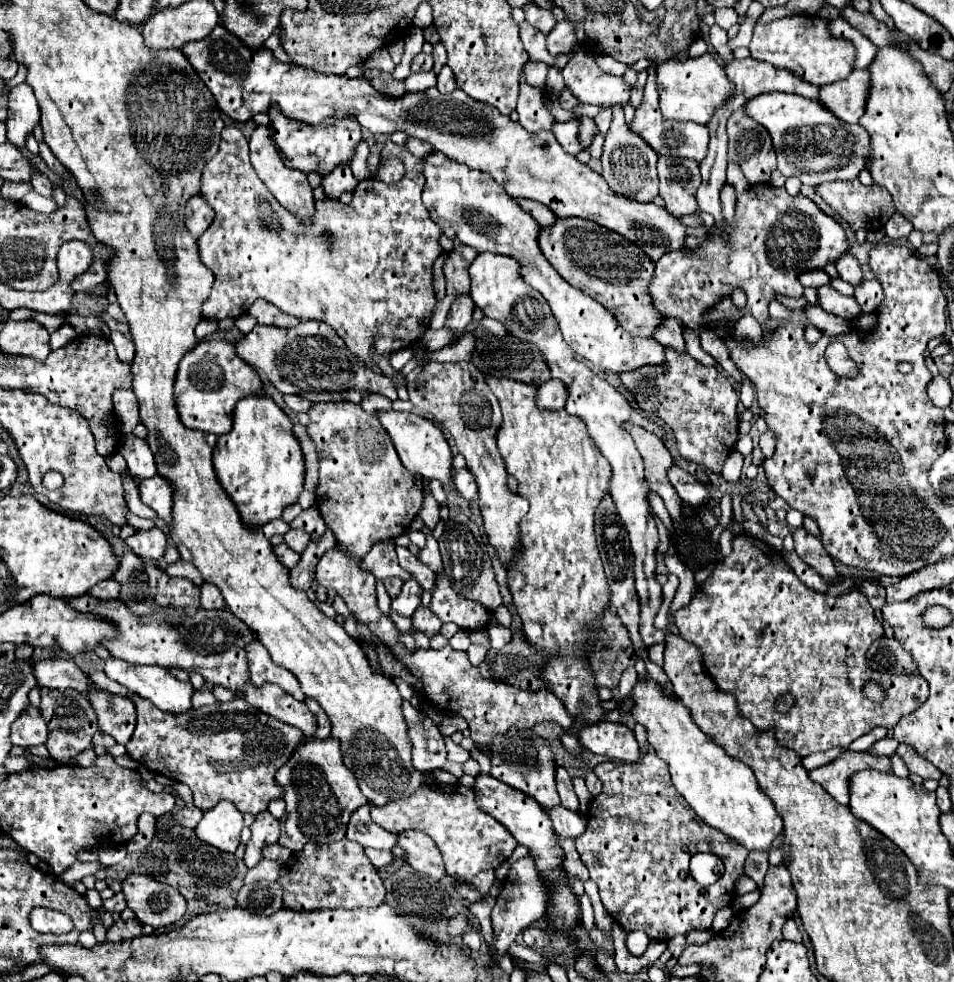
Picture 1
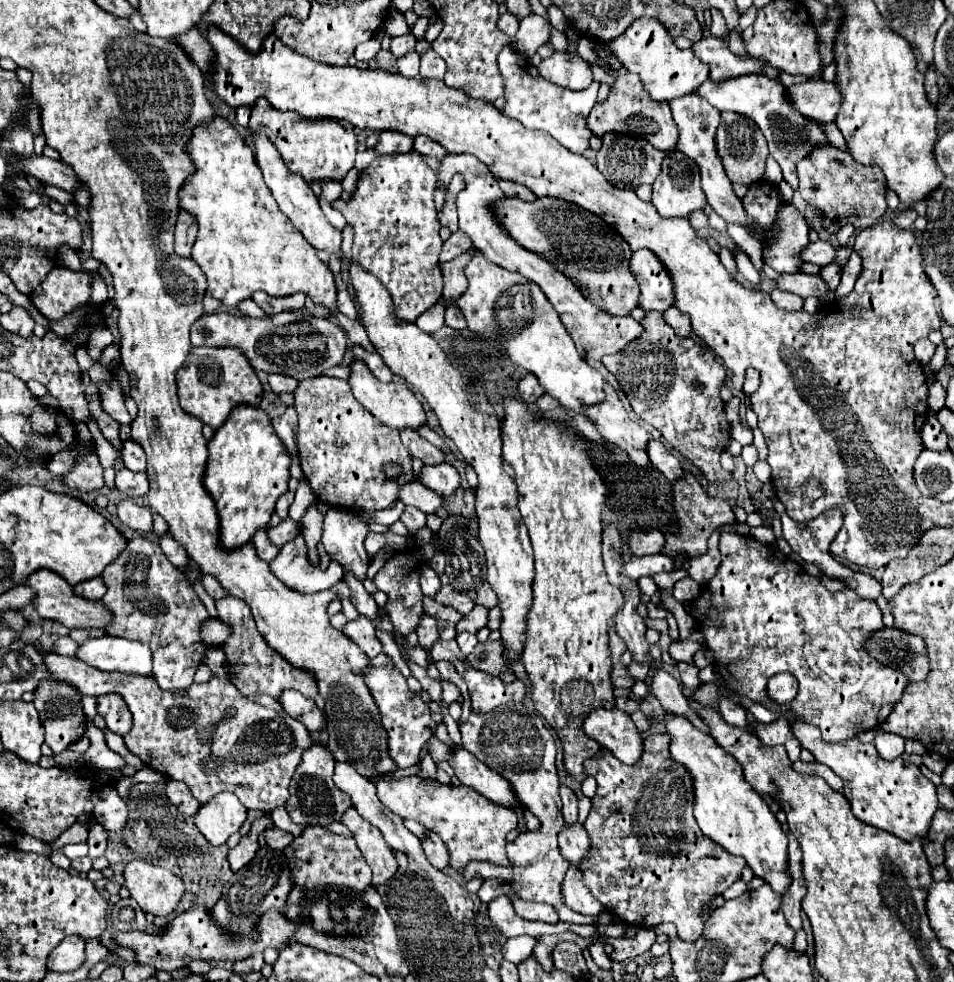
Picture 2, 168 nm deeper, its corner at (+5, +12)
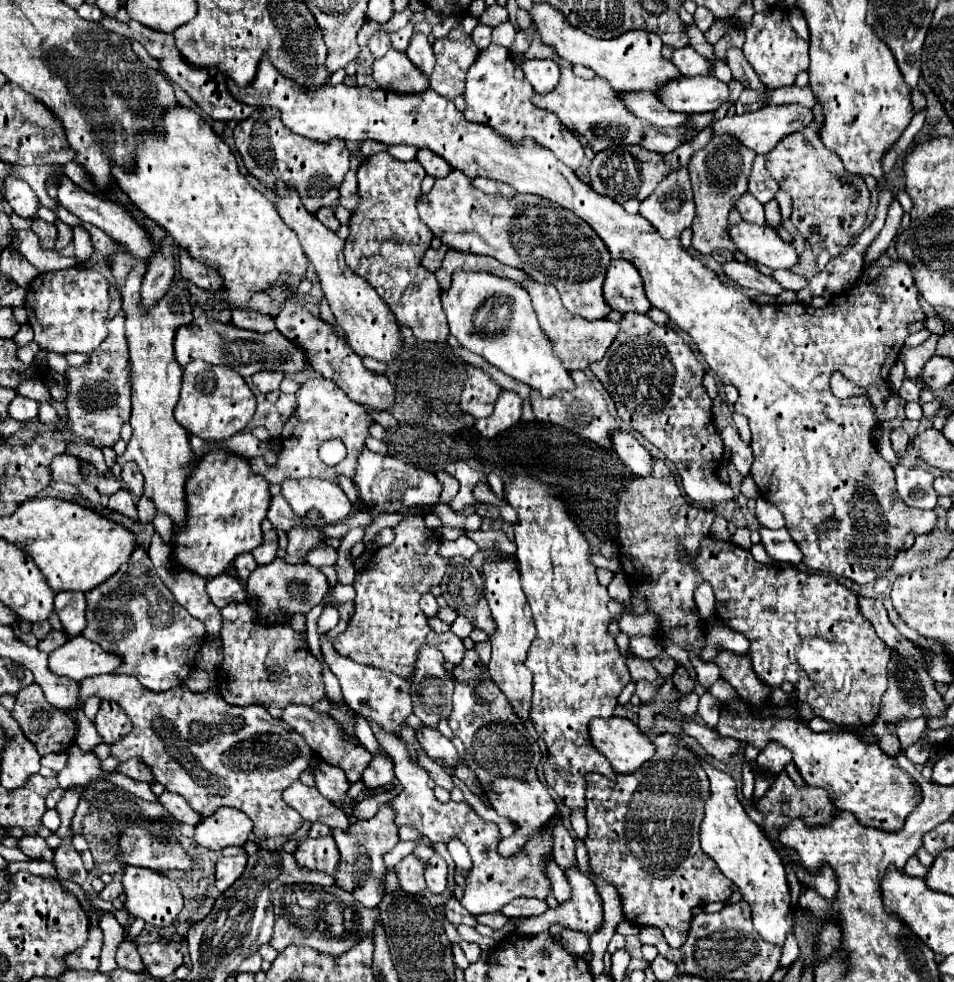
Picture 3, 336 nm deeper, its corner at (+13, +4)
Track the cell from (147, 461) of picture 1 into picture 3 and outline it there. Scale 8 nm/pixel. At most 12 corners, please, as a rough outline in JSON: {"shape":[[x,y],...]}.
{"shape":[[132,461],[122,465],[122,481],[134,495],[142,495],[144,477]]}

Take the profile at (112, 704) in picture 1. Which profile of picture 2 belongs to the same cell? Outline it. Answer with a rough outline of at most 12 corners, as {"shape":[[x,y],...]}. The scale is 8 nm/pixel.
{"shape":[[100,695],[94,725],[118,735],[132,729],[120,695]]}

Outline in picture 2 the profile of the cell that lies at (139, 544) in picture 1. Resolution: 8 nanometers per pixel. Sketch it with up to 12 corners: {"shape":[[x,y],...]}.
{"shape":[[132,499],[118,503],[118,517],[124,525],[152,531],[152,513]]}

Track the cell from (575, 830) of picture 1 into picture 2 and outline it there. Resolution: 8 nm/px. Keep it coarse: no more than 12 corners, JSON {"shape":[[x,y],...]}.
{"shape":[[580,823],[560,833],[560,853],[580,869],[590,839]]}

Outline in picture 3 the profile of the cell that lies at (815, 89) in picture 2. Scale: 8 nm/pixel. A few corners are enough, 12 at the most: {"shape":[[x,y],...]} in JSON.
{"shape":[[766,105],[726,115],[714,133],[732,133],[758,155],[808,127],[802,105]]}

